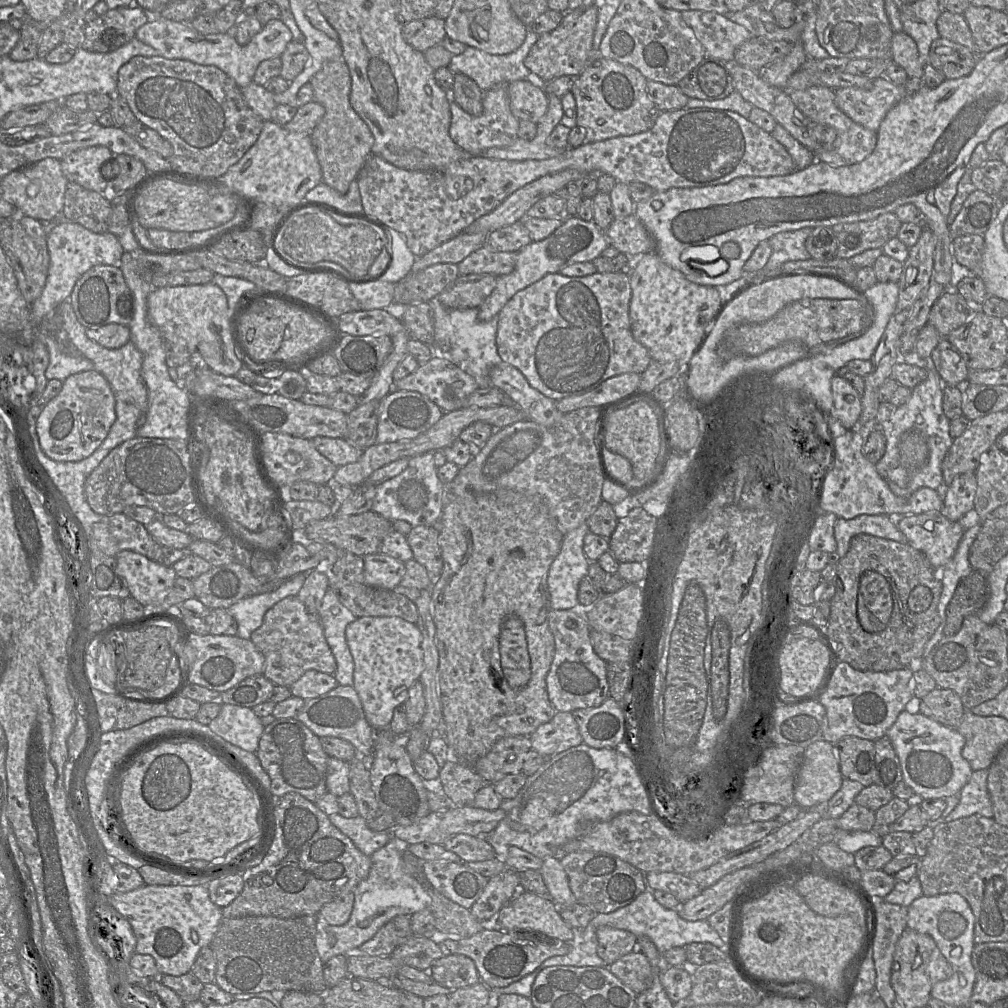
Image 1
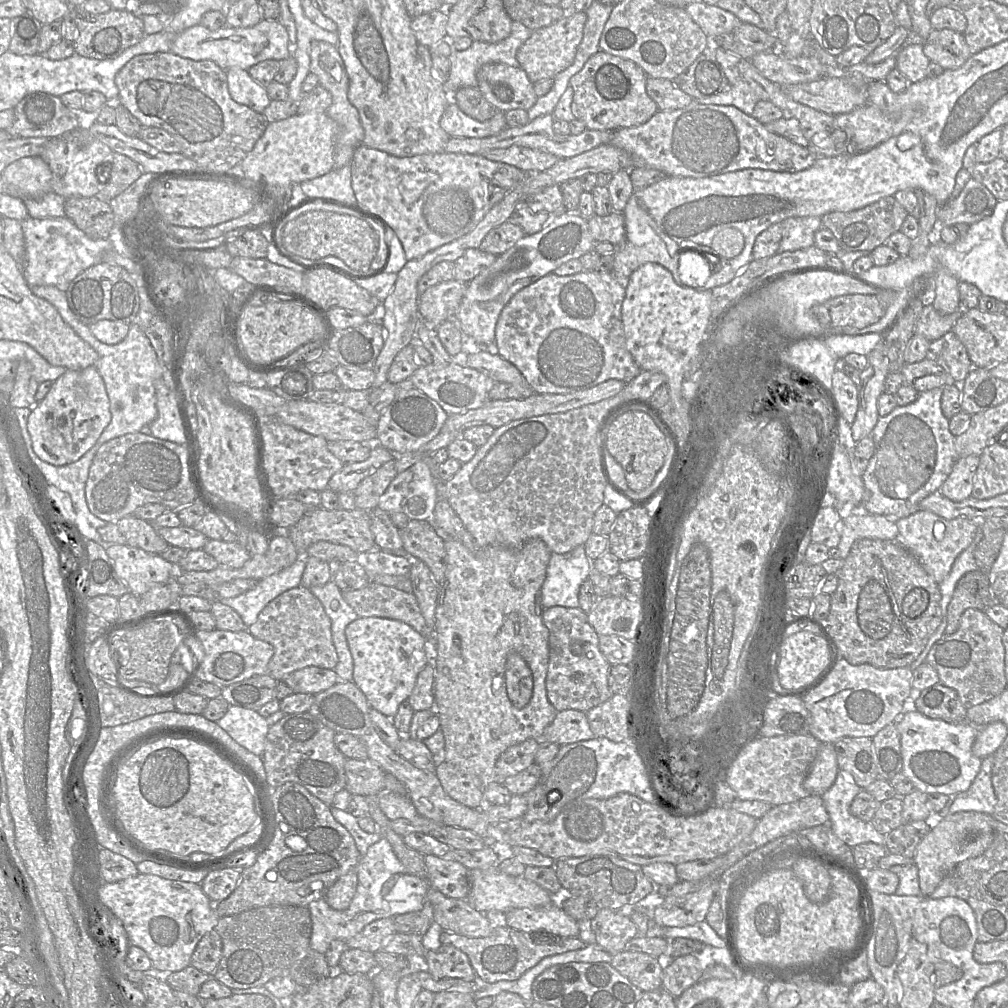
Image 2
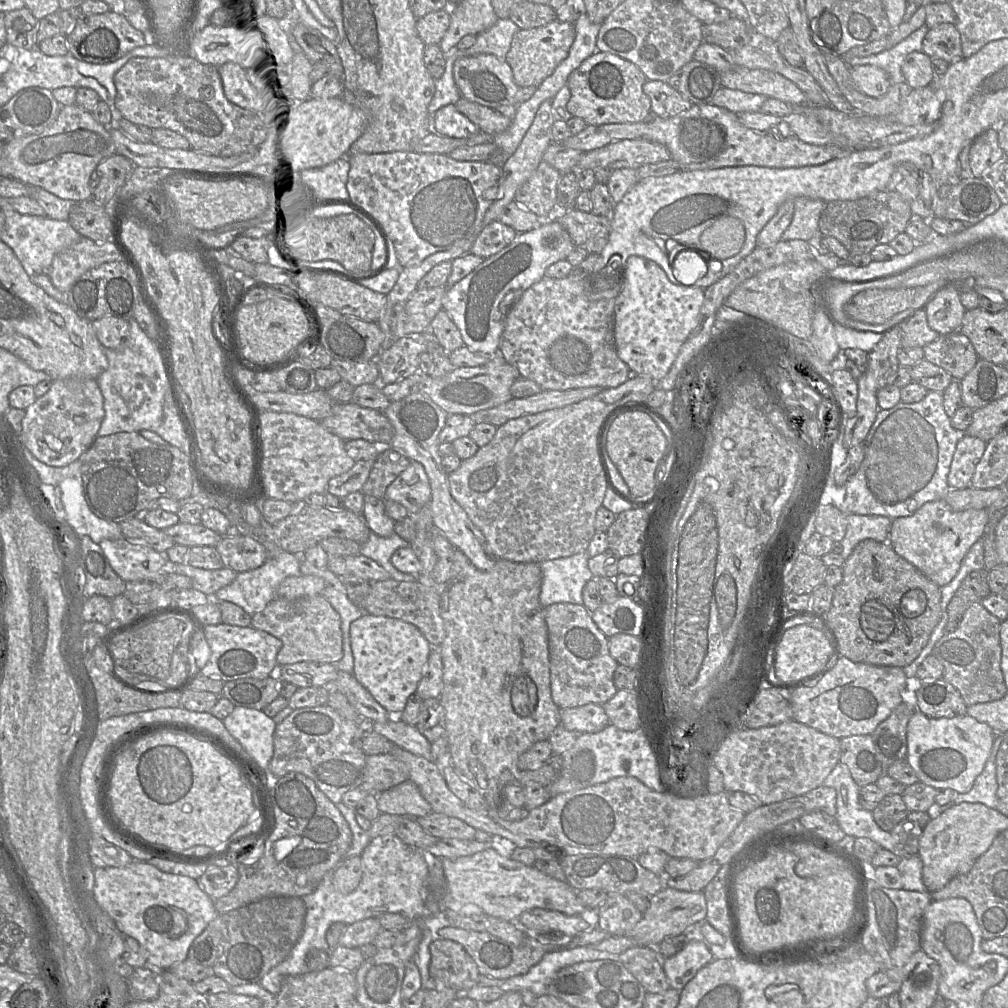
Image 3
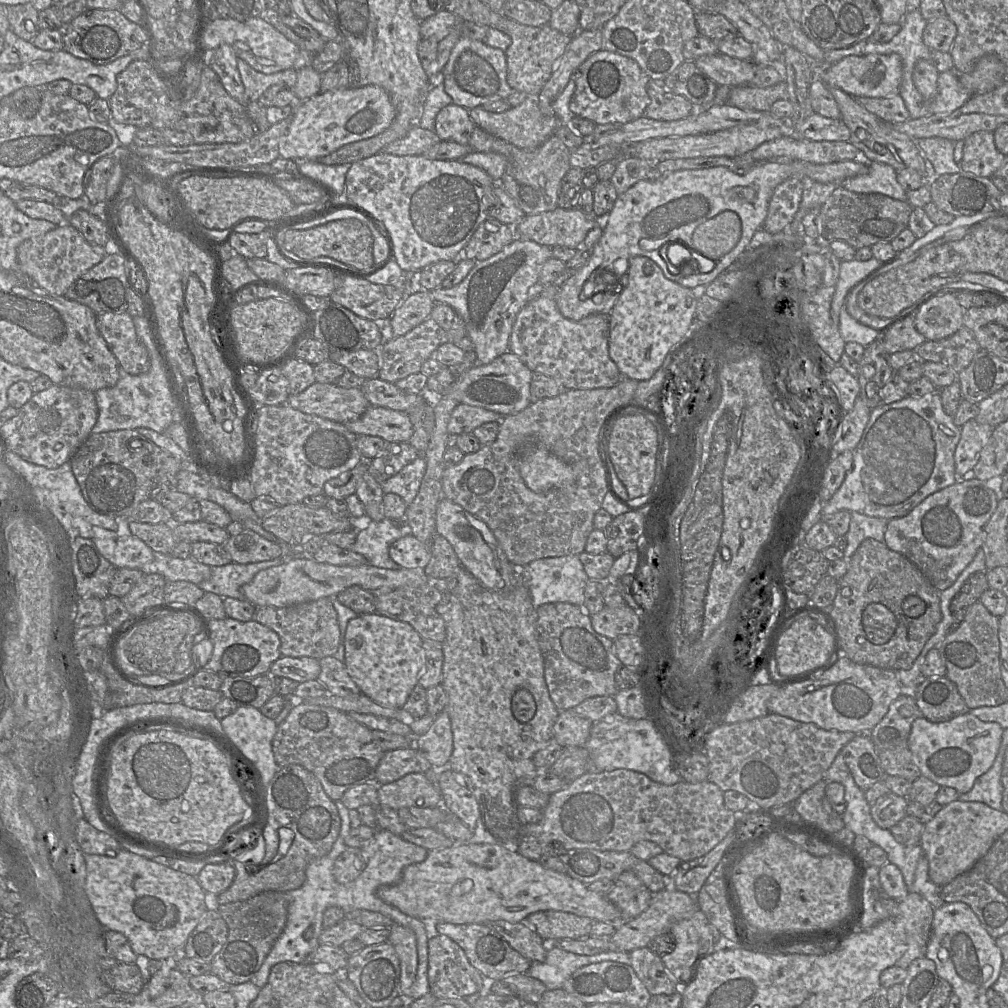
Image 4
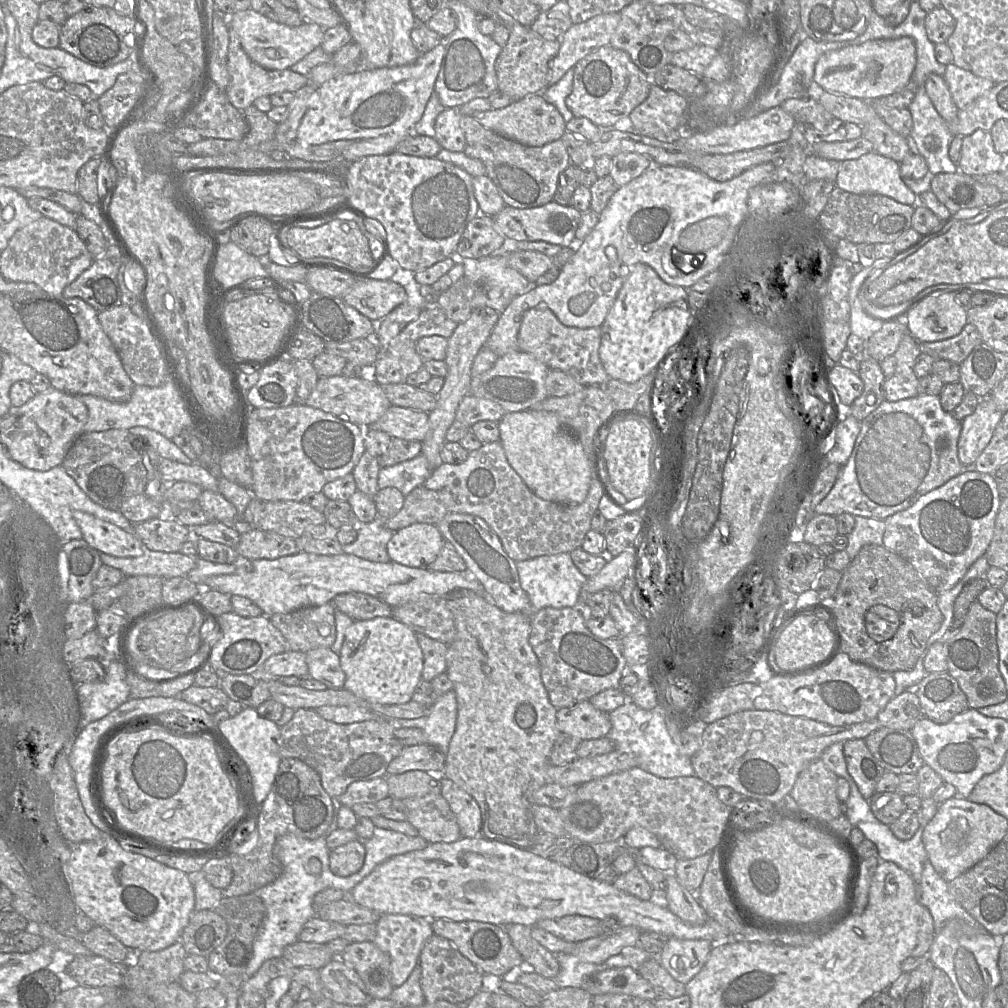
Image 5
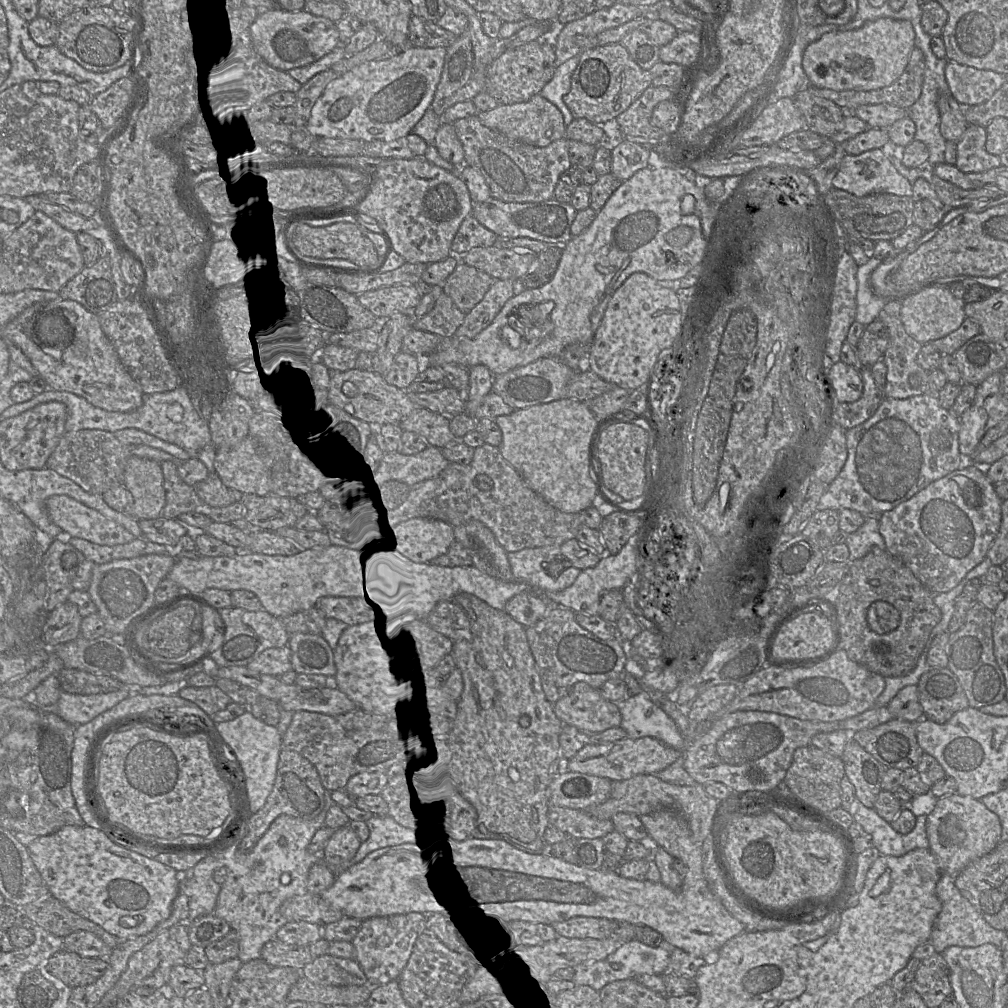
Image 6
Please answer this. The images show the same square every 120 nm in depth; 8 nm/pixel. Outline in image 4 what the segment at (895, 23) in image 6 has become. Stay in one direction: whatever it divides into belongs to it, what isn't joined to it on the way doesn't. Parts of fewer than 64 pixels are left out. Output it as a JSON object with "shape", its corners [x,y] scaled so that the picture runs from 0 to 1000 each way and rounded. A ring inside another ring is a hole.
{"shape":[[[860,54],[856,56],[840,56],[823,64],[815,72],[815,79],[821,86],[829,86],[841,94],[849,96],[878,97],[892,92],[896,75],[896,62],[893,55]]]}

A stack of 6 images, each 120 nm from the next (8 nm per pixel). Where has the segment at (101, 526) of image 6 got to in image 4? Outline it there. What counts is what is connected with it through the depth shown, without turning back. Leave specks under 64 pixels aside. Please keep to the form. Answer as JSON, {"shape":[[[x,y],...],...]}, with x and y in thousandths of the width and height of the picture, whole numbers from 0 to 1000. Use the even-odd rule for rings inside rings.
{"shape":[[[92,522],[91,537],[114,563],[140,564],[153,554],[153,548],[138,534]]]}

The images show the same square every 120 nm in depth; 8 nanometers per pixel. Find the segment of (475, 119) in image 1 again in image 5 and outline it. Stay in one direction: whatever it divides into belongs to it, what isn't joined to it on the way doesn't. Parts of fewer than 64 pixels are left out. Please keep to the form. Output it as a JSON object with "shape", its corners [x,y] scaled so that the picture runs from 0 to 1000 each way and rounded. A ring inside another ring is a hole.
{"shape":[[[442,107],[438,111],[432,121],[433,139],[439,148],[448,151],[459,151],[462,138],[456,126],[458,113],[454,107]]]}

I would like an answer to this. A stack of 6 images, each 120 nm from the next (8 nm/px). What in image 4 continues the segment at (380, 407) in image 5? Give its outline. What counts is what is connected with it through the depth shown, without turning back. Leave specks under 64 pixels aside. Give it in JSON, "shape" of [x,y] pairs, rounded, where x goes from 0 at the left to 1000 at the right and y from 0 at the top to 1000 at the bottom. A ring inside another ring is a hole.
{"shape":[[[316,379],[288,392],[284,400],[301,410],[336,420],[354,416],[367,403],[357,384],[340,385],[334,380]]]}

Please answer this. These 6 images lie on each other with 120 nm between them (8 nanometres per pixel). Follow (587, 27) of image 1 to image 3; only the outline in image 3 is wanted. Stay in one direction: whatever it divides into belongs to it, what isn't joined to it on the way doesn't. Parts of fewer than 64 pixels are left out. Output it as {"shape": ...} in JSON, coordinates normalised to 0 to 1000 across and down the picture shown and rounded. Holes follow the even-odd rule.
{"shape":[[[553,19],[538,27],[516,29],[512,32],[502,55],[502,62],[508,68],[511,82],[516,87],[534,86],[563,56],[570,36],[569,23],[557,22]]]}

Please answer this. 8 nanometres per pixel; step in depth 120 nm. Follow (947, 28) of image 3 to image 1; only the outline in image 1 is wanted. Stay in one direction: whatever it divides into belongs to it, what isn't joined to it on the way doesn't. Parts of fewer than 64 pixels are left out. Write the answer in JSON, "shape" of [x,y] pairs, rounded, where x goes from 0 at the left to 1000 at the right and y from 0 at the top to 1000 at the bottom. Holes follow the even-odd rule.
{"shape":[[[932,37],[925,42],[922,62],[938,78],[944,79],[961,74],[969,63],[969,57],[957,46]]]}

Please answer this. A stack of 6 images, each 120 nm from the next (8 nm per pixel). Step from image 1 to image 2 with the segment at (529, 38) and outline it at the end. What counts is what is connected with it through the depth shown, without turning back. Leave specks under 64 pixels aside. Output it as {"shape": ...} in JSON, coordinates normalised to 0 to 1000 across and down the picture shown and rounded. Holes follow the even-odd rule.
{"shape":[[[509,21],[506,35],[493,43],[483,43],[470,41],[468,45],[459,51],[449,50],[444,57],[446,60],[446,74],[439,83],[440,90],[443,93],[443,103],[451,102],[450,93],[457,86],[474,87],[473,71],[482,63],[502,63],[508,66],[516,66],[513,60],[514,49],[523,41],[527,33],[516,21]]]}

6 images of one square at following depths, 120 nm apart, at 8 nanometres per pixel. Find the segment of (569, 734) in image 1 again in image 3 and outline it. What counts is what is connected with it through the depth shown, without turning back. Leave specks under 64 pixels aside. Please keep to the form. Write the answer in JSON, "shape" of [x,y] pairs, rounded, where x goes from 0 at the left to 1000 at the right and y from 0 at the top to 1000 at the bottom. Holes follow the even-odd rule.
{"shape":[[[585,697],[574,701],[556,703],[556,718],[561,723],[573,728],[591,727],[604,718],[604,713],[597,699]]]}

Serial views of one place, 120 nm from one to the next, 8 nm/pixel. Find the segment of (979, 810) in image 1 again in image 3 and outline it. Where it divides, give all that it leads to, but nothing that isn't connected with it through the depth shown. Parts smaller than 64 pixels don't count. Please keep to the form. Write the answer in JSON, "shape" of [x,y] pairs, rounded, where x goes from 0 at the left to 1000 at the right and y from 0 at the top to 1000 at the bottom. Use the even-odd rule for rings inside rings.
{"shape":[[[988,728],[982,750],[975,765],[968,771],[964,783],[951,787],[945,794],[946,799],[954,796],[973,797],[981,802],[989,801],[990,777],[988,771],[988,749],[995,735],[996,728]]]}

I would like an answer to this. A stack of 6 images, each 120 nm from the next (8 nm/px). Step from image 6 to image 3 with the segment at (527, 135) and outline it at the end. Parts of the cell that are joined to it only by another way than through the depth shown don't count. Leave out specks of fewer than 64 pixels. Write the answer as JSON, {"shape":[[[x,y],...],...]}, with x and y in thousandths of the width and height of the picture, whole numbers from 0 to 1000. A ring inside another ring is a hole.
{"shape":[[[459,96],[451,102],[451,105],[472,123],[476,130],[488,135],[502,130],[508,122],[507,118],[495,112],[492,108],[467,101]]]}

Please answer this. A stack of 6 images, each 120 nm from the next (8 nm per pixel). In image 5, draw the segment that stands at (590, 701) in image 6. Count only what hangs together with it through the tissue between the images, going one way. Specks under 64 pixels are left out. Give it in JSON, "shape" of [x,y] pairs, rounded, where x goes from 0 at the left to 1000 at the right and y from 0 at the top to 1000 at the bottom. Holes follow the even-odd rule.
{"shape":[[[584,694],[554,703],[552,712],[556,726],[575,734],[597,732],[606,724],[604,707],[591,703]]]}

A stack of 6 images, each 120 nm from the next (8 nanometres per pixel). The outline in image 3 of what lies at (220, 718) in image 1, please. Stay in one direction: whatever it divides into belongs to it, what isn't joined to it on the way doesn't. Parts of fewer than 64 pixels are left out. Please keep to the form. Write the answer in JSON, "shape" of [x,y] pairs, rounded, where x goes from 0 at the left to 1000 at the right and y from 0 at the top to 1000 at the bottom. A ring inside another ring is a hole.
{"shape":[[[233,701],[221,717],[244,747],[259,762],[266,764],[272,747],[271,730],[275,719],[272,713],[260,704]]]}

